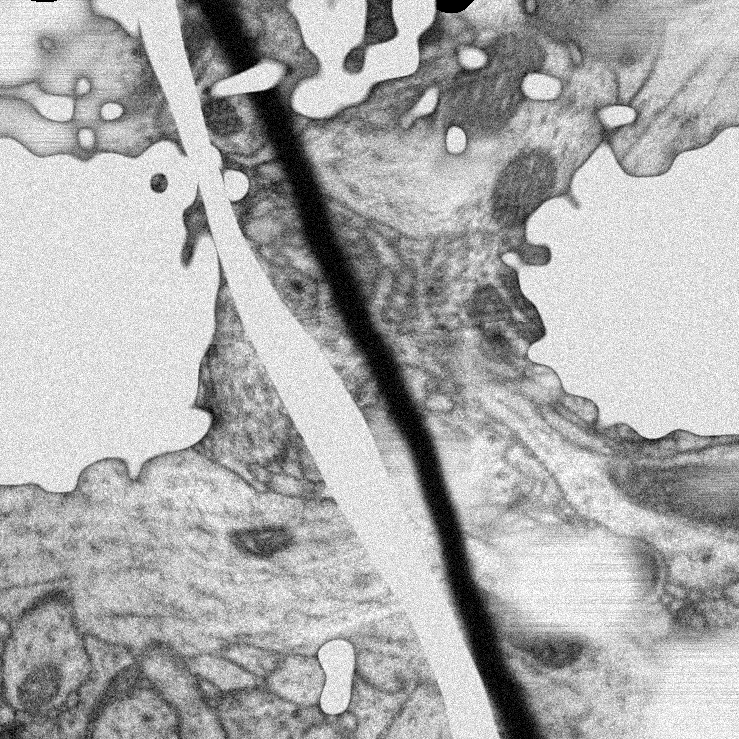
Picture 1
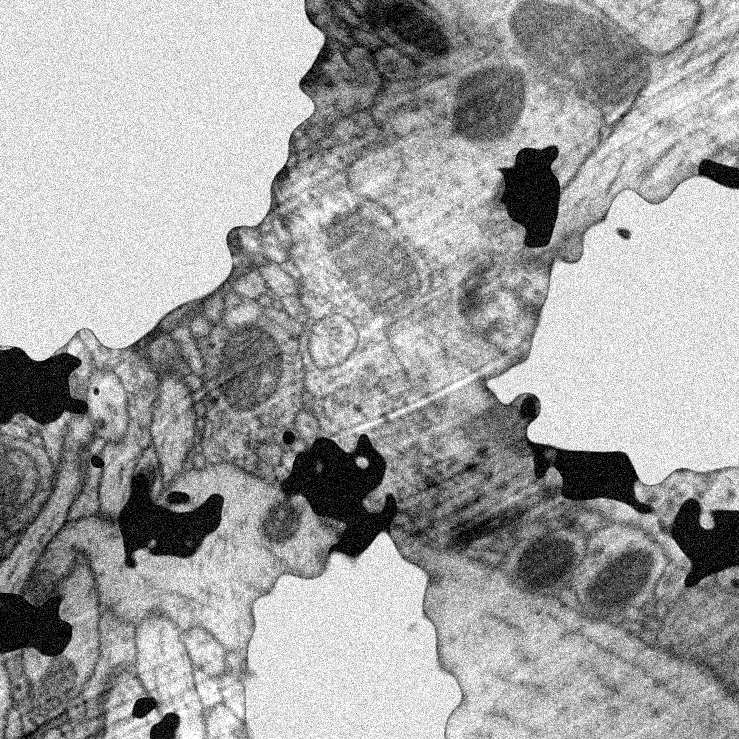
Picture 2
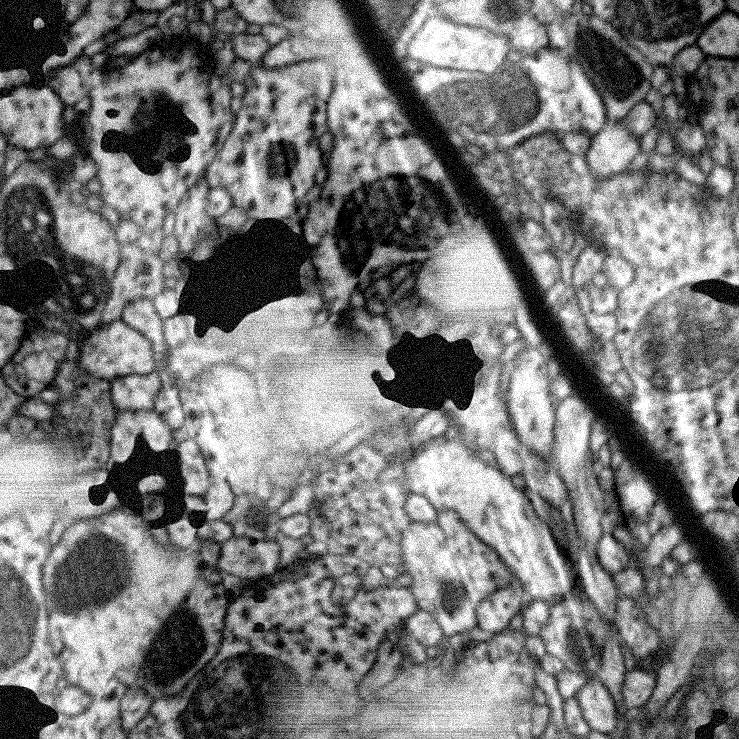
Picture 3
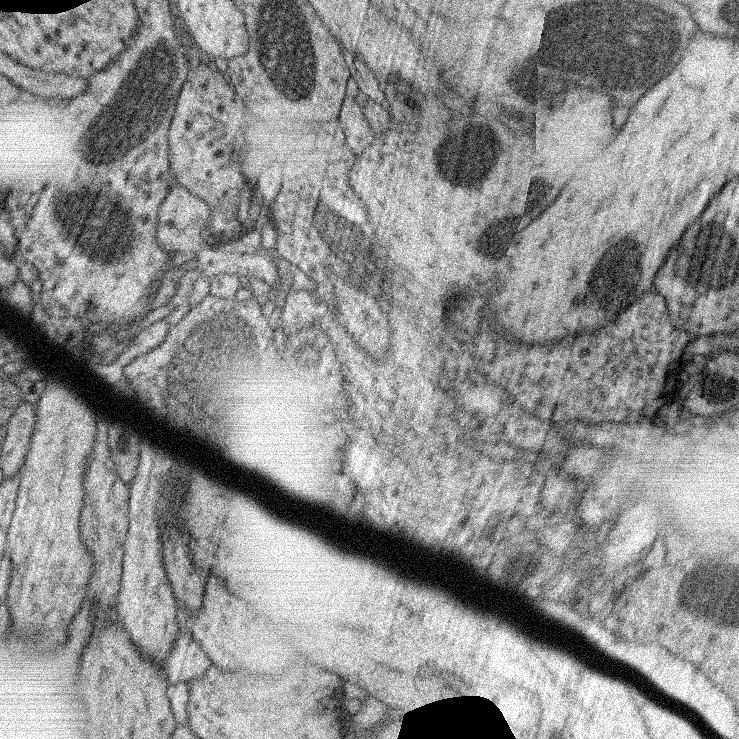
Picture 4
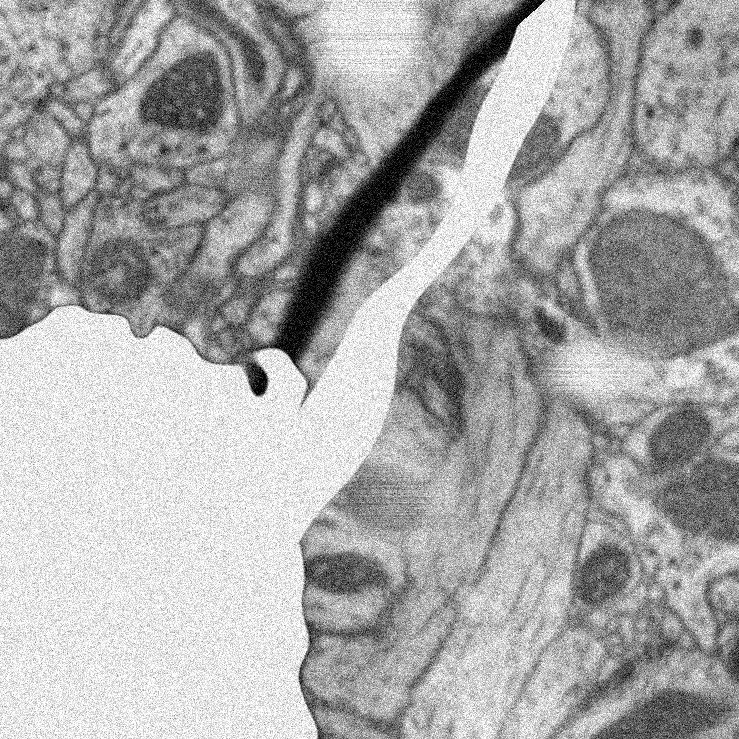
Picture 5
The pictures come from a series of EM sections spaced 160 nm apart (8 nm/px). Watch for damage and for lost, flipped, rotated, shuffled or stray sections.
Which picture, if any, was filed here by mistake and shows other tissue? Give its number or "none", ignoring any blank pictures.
3

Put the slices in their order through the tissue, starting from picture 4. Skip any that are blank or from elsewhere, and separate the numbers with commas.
4, 2, 1, 5

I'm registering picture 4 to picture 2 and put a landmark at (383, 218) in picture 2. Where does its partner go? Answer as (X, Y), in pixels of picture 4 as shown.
(366, 217)

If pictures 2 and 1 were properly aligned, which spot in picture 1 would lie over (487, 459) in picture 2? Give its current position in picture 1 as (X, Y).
(509, 449)

